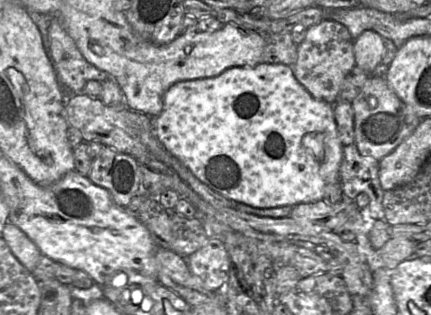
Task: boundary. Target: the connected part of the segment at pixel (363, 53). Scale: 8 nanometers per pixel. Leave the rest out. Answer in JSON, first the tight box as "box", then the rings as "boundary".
{"box":[353,30,384,74],"boundary":[[[373,30],[362,32],[353,43],[355,65],[367,74],[381,64],[384,55],[384,38]]]}

